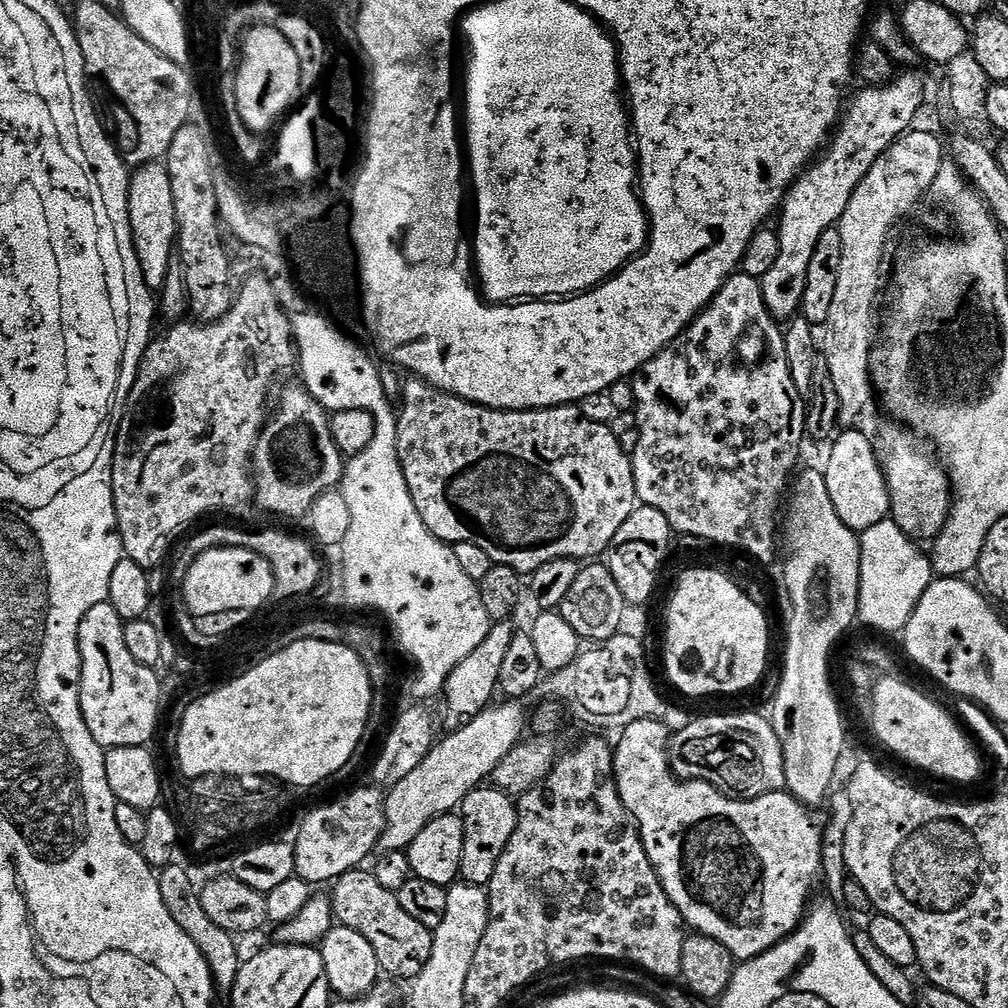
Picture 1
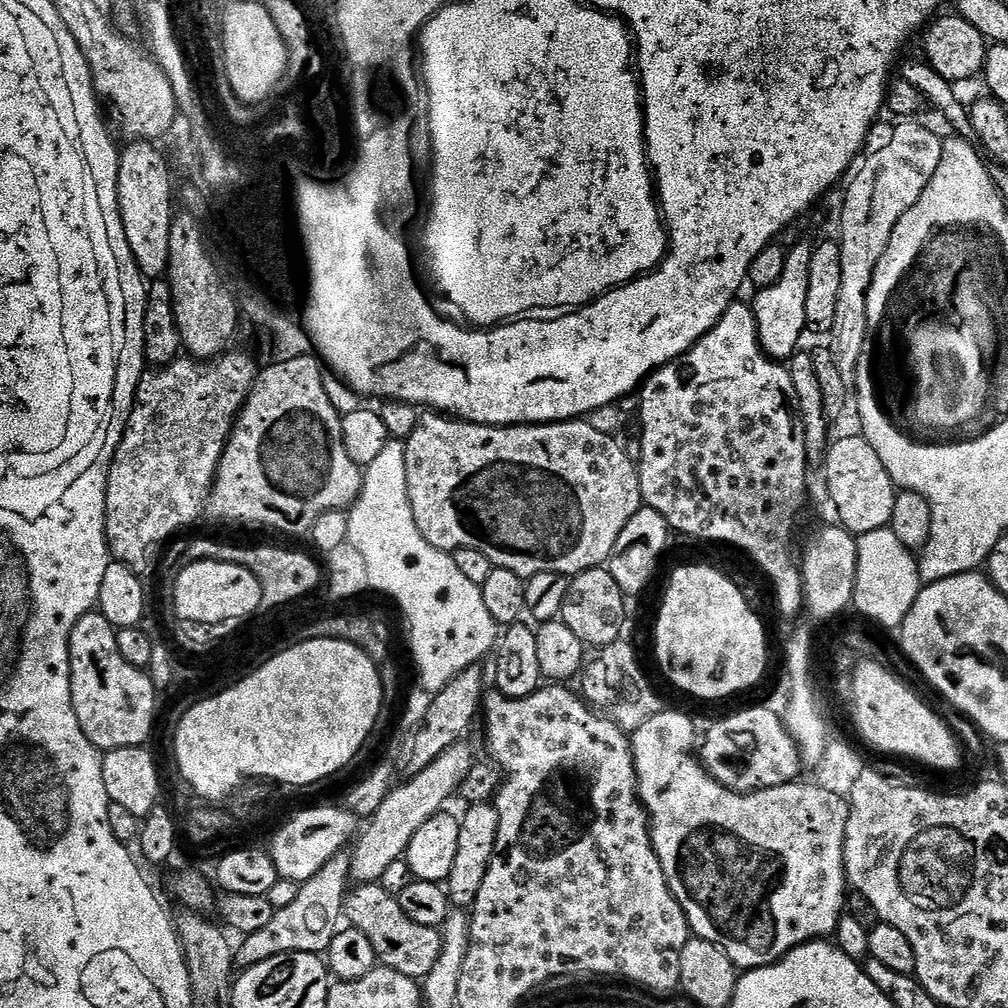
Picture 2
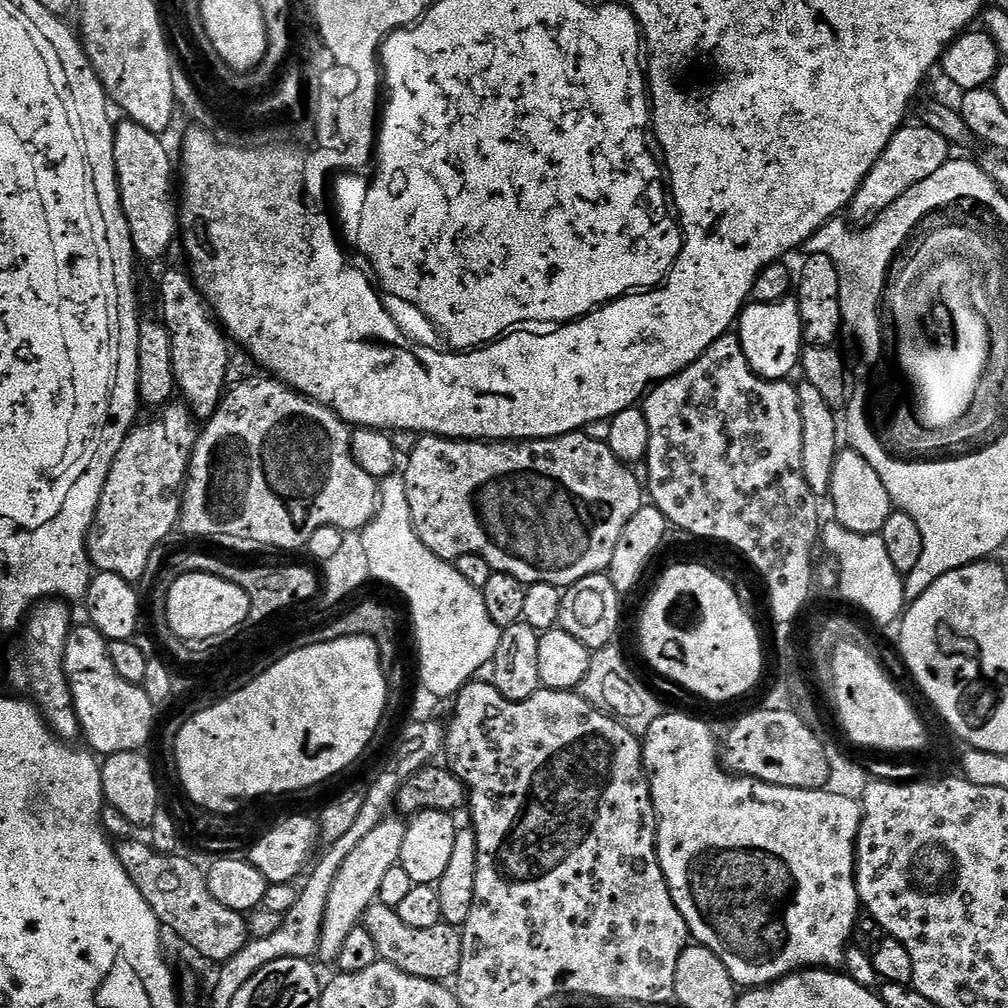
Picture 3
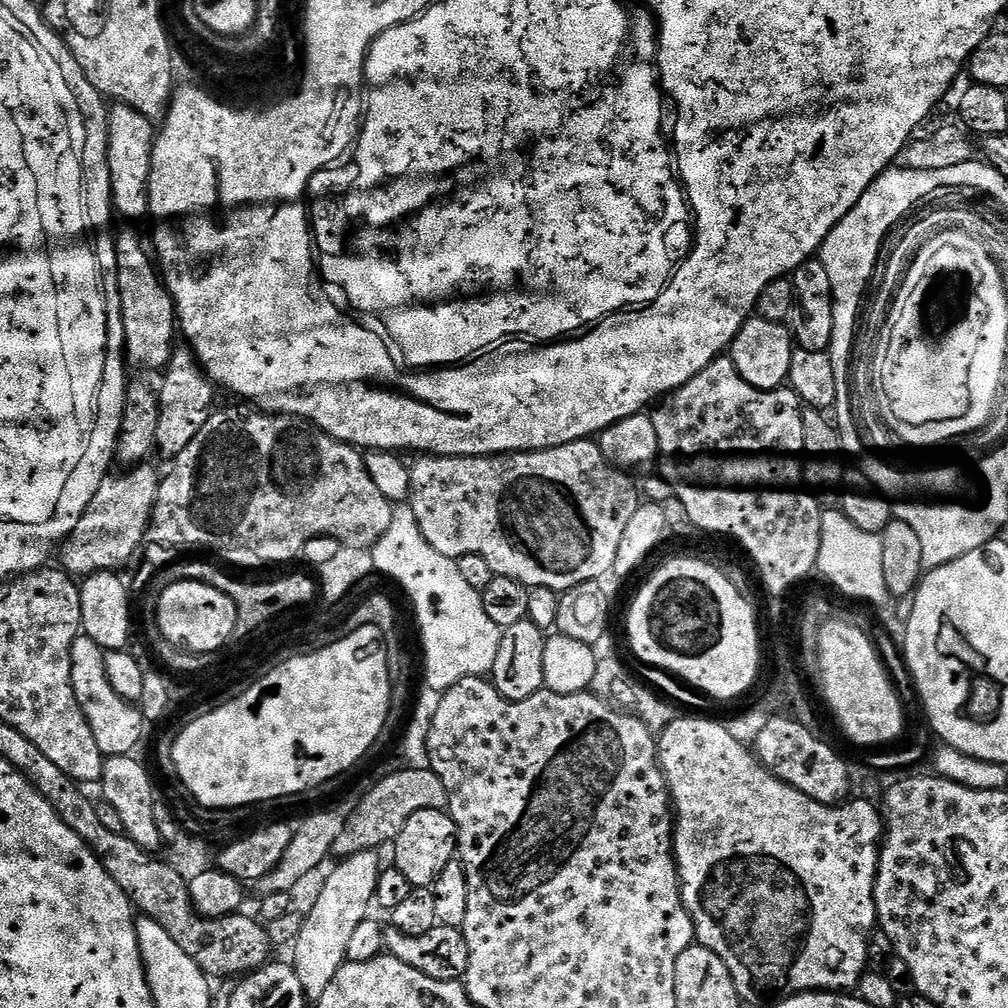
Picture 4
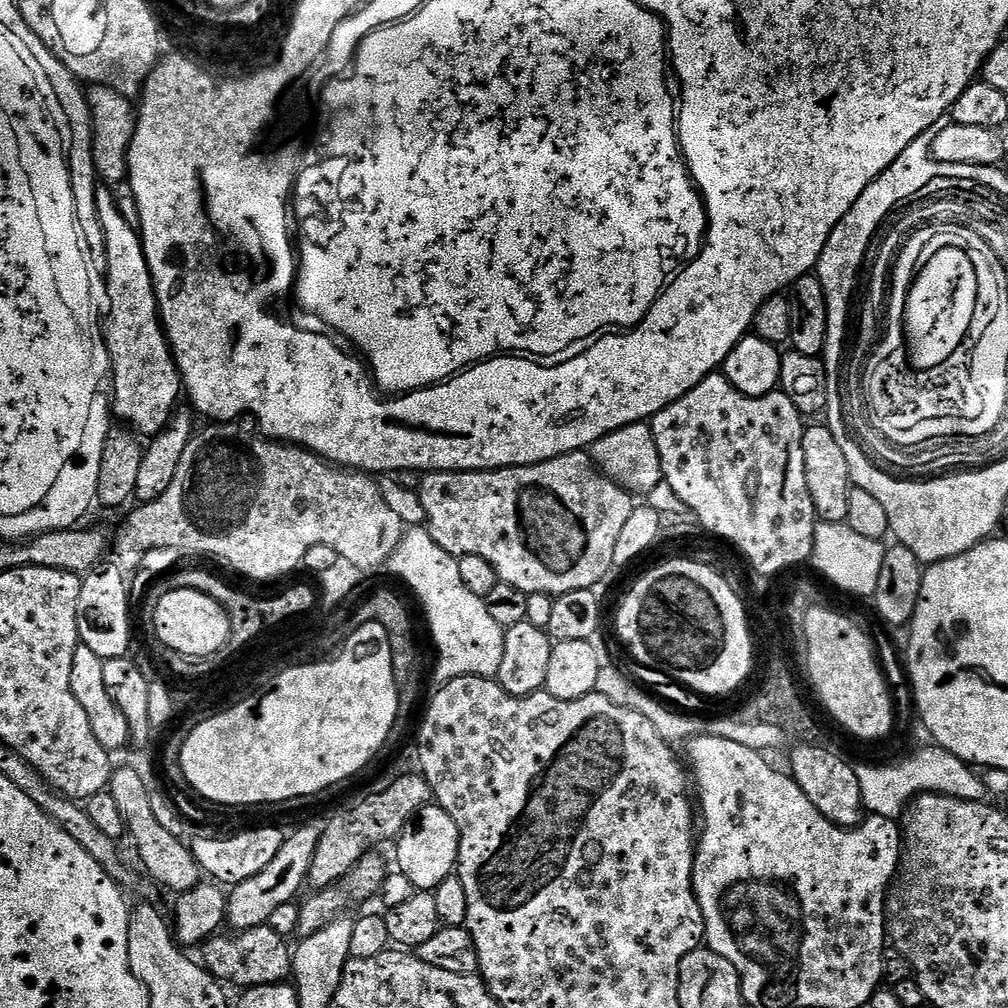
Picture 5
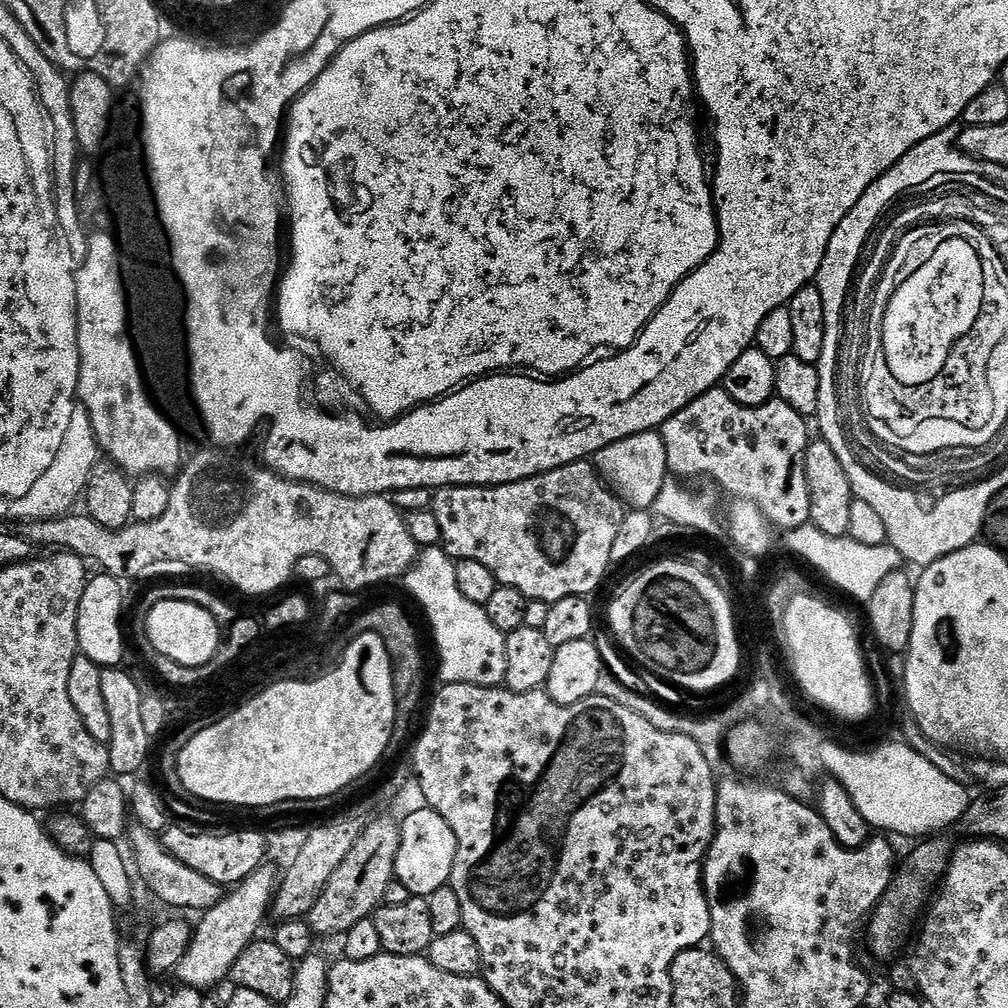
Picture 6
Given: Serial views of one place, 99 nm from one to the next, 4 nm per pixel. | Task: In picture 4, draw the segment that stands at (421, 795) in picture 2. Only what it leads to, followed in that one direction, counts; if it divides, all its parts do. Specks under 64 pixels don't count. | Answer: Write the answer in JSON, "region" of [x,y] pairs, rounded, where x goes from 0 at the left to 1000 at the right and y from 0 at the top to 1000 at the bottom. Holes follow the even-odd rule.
{"region":[[[360,845],[350,849],[342,849],[337,857],[321,873],[306,910],[301,910],[298,926],[289,941],[289,955],[292,957],[296,970],[300,970],[300,982],[304,982],[307,993],[313,994],[331,974],[331,966],[344,951],[343,938],[351,923],[360,913],[366,912],[365,900],[370,900],[373,892],[373,880],[379,864],[376,848],[373,845]]]}

